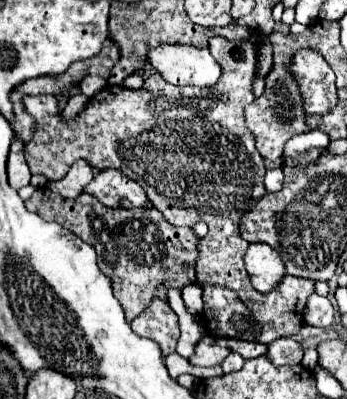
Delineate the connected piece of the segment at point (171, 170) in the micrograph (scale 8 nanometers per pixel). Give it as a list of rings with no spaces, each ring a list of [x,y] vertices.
[[[221,36],[209,40],[209,50],[217,62],[223,66],[223,76],[215,88],[191,88],[191,86],[173,86],[165,82],[159,74],[147,78],[143,88],[129,90],[125,86],[105,86],[99,94],[89,98],[85,110],[75,120],[61,120],[57,112],[57,100],[51,94],[39,96],[23,96],[23,108],[35,118],[33,138],[25,144],[25,160],[31,168],[31,174],[43,174],[47,180],[59,180],[67,174],[71,164],[77,158],[87,160],[95,168],[117,168],[131,180],[143,186],[149,202],[163,212],[163,216],[175,226],[193,226],[195,222],[205,222],[209,226],[207,236],[203,238],[203,250],[199,250],[199,260],[195,268],[195,284],[205,286],[225,286],[233,290],[239,300],[247,306],[249,314],[231,316],[231,324],[239,332],[253,330],[255,340],[261,344],[269,344],[281,336],[295,336],[303,326],[303,308],[307,296],[313,294],[313,280],[285,276],[283,284],[277,292],[269,292],[263,296],[257,292],[245,270],[243,256],[249,244],[239,234],[239,222],[245,212],[249,212],[265,194],[263,176],[267,168],[263,166],[263,156],[255,148],[255,136],[245,126],[245,106],[253,102],[251,80],[255,76],[255,46],[249,42],[229,42]]]

